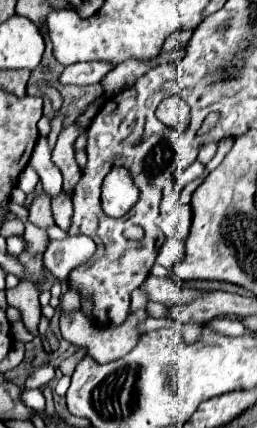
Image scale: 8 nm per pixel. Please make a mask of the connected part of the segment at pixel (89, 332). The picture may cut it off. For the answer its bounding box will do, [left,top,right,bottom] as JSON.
[60,310,146,364]

